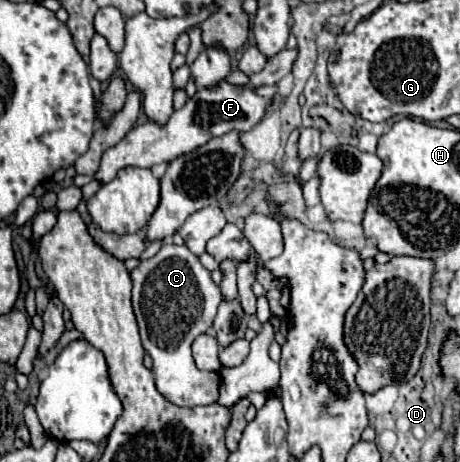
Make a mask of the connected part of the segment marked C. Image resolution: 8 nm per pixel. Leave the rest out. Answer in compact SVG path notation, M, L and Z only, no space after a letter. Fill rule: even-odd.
M165 243L159 253L147 261L141 261L139 267L131 271L133 281L133 309L141 331L143 349L153 357L153 377L157 391L171 403L179 407L195 407L195 405L209 405L219 399L219 377L211 371L197 369L191 357L191 343L197 335L205 333L215 319L217 307L221 303L221 291L213 283L211 273L199 263L199 257L193 255L185 245Z

